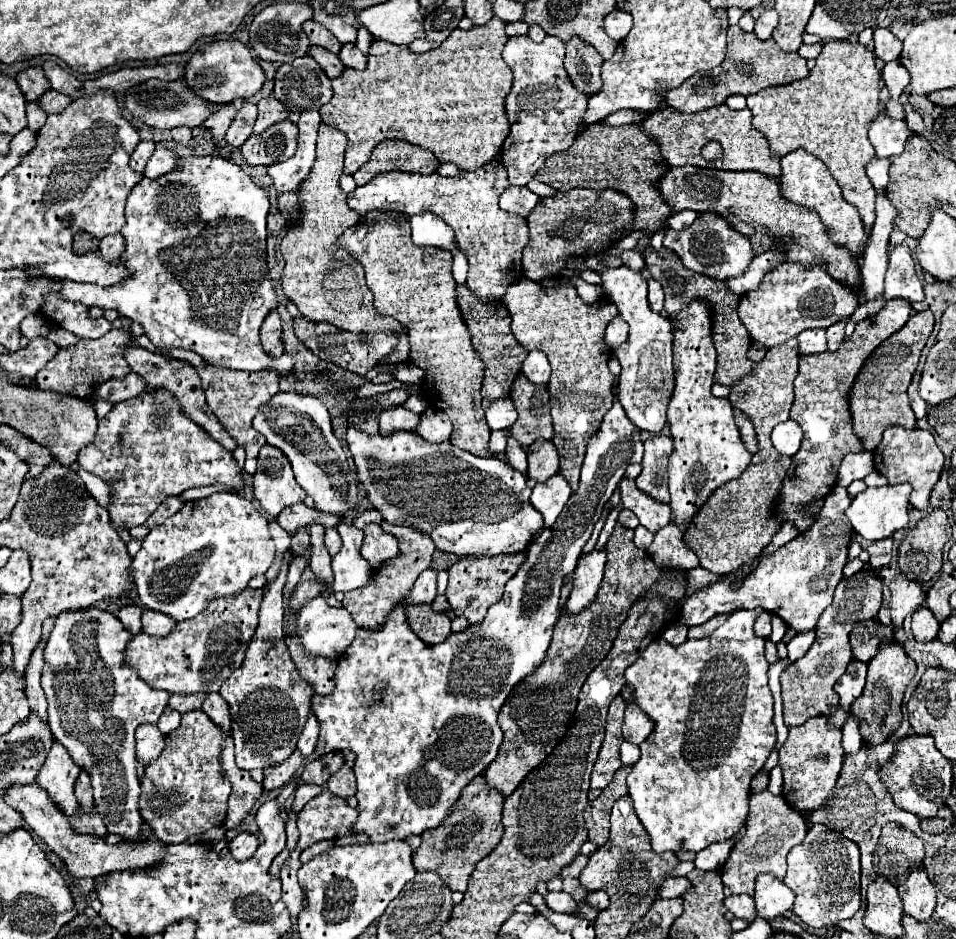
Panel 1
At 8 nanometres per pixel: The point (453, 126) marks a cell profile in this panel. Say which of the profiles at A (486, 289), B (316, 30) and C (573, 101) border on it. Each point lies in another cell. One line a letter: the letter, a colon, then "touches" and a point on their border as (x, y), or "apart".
A: touches (480, 167)
B: apart
C: touches (507, 94)

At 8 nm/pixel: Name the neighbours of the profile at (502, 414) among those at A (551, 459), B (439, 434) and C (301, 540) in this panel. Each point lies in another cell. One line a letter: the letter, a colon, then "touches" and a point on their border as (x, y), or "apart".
A: apart
B: apart
C: apart

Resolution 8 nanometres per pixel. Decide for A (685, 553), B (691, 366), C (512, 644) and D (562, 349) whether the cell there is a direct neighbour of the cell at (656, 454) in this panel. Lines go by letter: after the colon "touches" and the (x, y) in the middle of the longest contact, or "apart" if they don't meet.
A: apart
B: touches (667, 469)
C: touches (643, 453)
D: apart

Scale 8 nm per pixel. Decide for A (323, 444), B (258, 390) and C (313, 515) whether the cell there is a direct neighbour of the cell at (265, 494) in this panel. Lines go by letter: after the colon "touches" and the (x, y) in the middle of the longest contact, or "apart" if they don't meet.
A: touches (290, 466)
B: touches (256, 458)
C: touches (288, 506)

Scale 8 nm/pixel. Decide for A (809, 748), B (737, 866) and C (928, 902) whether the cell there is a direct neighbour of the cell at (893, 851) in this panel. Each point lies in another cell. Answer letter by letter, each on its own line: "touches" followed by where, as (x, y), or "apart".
A: apart
B: apart
C: touches (908, 876)

